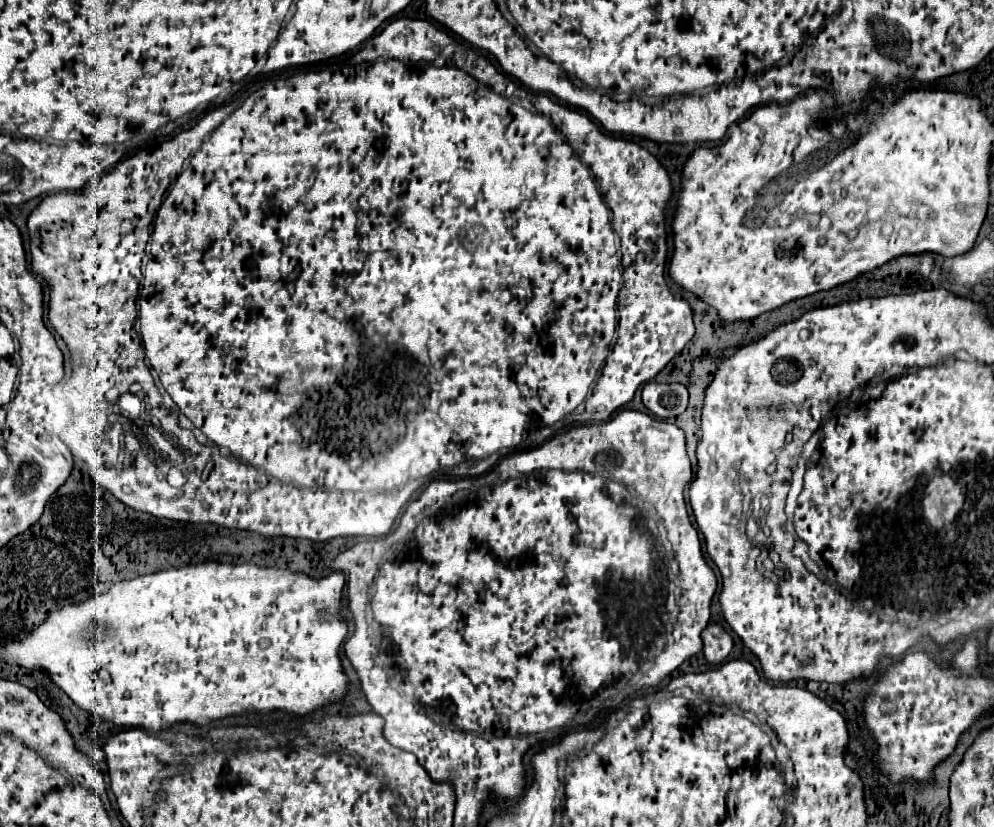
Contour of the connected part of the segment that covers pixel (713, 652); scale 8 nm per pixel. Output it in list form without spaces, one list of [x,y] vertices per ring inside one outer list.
[[[710,624],[704,632],[702,632],[702,640],[704,640],[704,658],[710,664],[722,664],[730,650],[732,650],[732,636],[718,624]]]

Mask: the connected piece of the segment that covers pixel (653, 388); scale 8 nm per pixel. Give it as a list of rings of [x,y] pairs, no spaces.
[[[648,382],[642,390],[644,406],[658,418],[672,418],[686,410],[688,390],[684,384]]]

